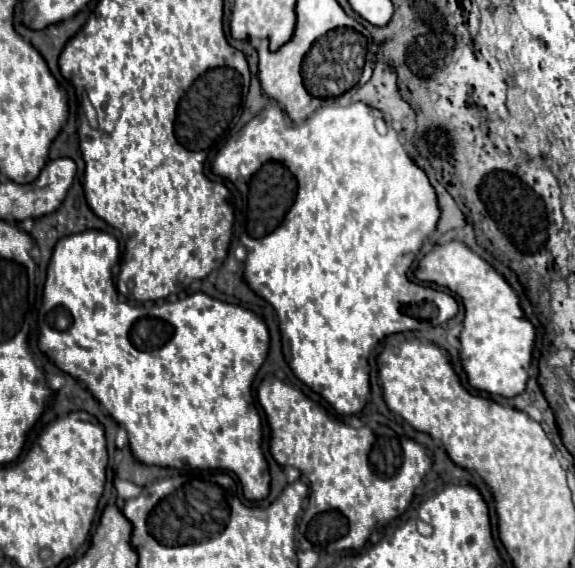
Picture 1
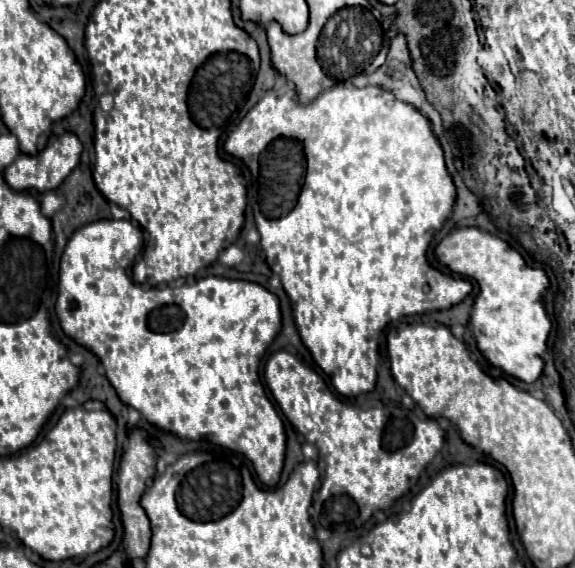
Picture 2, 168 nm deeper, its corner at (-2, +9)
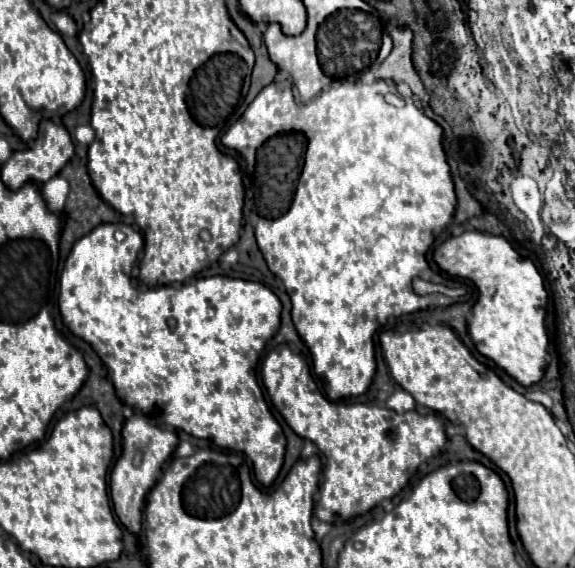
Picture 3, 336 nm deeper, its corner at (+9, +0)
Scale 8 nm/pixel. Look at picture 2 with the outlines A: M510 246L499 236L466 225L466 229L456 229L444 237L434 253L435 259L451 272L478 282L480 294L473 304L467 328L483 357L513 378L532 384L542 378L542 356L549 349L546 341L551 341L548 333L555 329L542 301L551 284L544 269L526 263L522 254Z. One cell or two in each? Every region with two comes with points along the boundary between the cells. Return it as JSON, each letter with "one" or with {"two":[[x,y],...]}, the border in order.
{"A":"one"}

